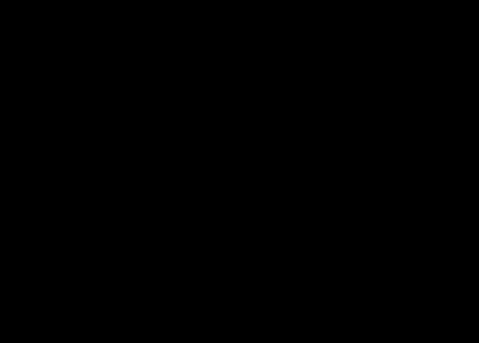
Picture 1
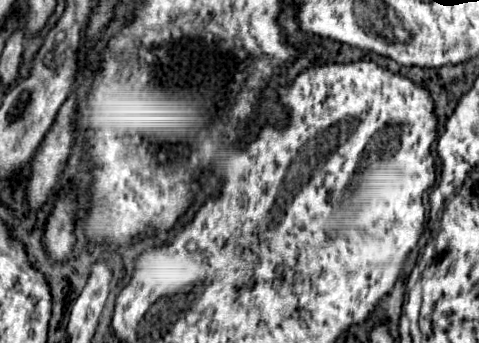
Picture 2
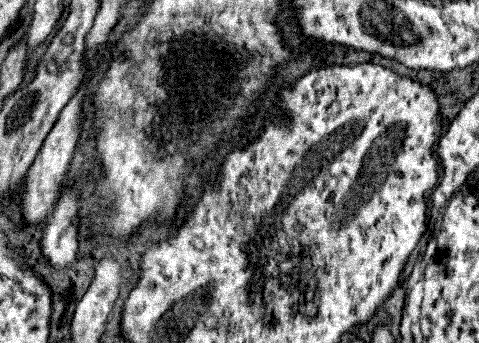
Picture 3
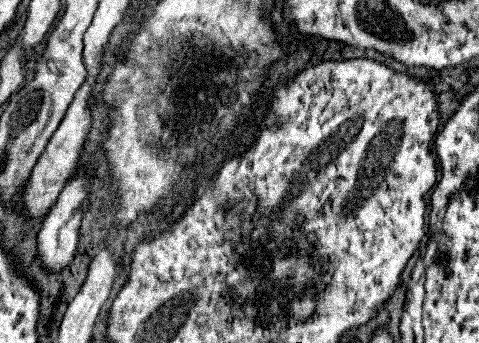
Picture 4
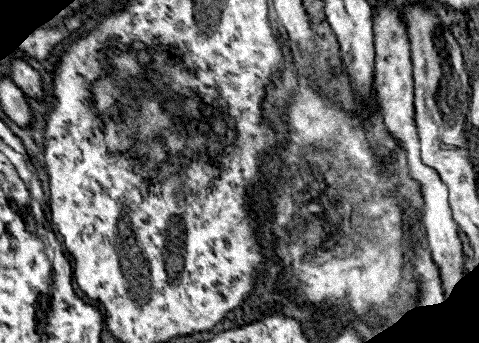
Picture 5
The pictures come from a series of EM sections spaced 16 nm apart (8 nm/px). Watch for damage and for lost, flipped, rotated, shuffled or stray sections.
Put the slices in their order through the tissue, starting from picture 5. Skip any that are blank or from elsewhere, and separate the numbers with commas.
5, 4, 3, 2

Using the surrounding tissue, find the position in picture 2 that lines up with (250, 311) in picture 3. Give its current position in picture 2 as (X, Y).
(235, 311)

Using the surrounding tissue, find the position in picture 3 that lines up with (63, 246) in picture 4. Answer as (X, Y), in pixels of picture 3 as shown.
(66, 251)

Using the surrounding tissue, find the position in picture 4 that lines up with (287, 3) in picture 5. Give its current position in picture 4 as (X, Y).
(98, 287)

